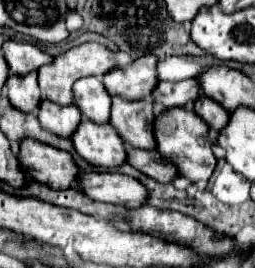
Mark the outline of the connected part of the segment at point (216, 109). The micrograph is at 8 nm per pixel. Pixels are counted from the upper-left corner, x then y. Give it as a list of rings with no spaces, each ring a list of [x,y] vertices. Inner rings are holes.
[[[199,96],[193,102],[193,110],[199,112],[199,116],[203,120],[207,120],[209,128],[213,128],[213,130],[219,130],[223,124],[227,124],[227,114],[229,112],[219,102],[215,102],[215,100],[207,98],[207,96]]]

